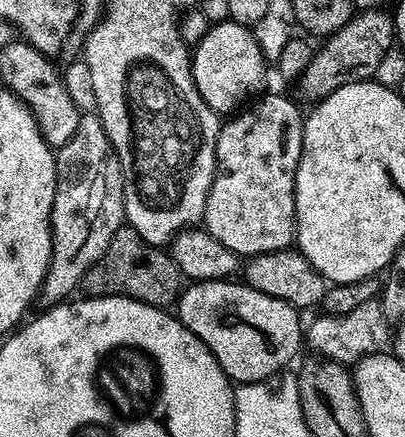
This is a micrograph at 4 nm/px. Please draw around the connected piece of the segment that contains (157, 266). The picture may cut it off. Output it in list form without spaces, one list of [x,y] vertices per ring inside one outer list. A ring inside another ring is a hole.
[[[129,223],[118,228],[108,251],[96,259],[84,278],[85,292],[91,297],[127,297],[165,310],[177,302],[183,288],[184,278],[173,256],[165,248],[145,241]]]

